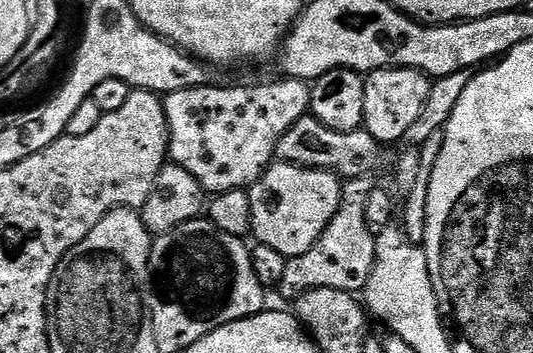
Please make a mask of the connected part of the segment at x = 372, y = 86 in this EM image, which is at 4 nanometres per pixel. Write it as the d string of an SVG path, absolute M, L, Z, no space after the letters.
M388 67L385 69L375 69L366 74L365 77L365 120L363 129L366 136L375 141L403 141L407 136L409 127L421 119L421 111L425 111L425 99L429 99L429 91L433 84L432 78L426 73L417 69L401 69L398 67Z

